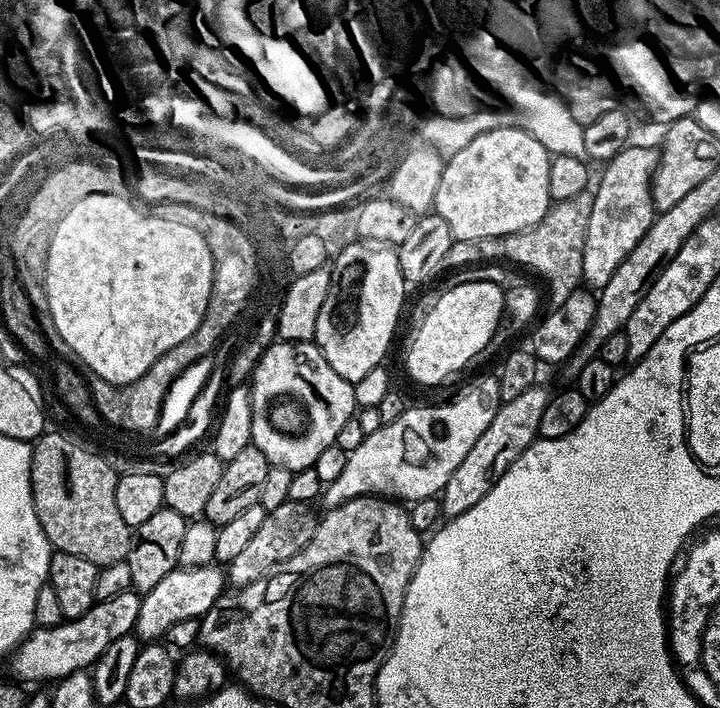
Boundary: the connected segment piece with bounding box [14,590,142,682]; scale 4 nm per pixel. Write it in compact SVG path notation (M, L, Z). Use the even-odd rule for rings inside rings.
M129 590L109 600L96 600L91 610L77 620L55 624L52 628L33 627L15 649L16 672L24 680L55 682L72 672L91 669L114 638L129 635L140 613L141 593Z

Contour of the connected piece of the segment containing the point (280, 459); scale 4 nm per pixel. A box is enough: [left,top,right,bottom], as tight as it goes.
[250,342,354,472]

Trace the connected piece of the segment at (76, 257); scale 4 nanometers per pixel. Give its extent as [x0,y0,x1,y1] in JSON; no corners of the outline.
[44,194,212,384]

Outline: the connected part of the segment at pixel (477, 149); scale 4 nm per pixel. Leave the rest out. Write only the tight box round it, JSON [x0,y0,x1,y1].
[435,132,553,242]

